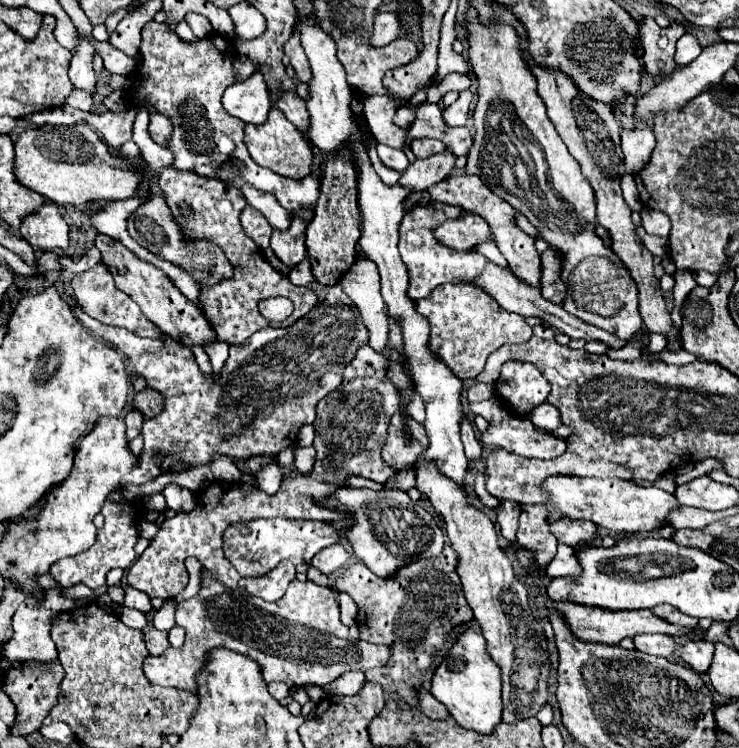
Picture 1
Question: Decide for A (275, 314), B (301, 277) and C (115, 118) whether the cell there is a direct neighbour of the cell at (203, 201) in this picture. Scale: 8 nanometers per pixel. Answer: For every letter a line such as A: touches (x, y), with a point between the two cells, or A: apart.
A: touches (275, 296)
B: touches (295, 283)
C: touches (205, 176)

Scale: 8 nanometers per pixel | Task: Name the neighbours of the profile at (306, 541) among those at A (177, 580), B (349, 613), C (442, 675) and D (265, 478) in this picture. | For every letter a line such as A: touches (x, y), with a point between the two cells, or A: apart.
A: touches (256, 518)
B: apart
C: apart
D: apart

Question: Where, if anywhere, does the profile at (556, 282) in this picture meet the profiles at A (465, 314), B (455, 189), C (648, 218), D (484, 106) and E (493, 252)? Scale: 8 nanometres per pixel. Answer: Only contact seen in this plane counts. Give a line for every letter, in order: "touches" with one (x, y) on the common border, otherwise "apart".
A: apart
B: touches (541, 270)
C: apart
D: touches (557, 253)
E: apart

